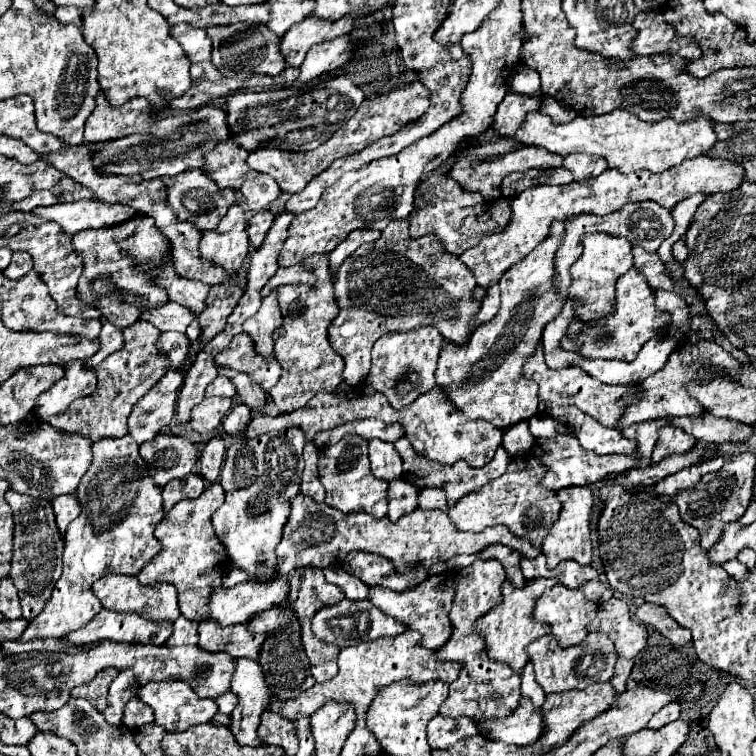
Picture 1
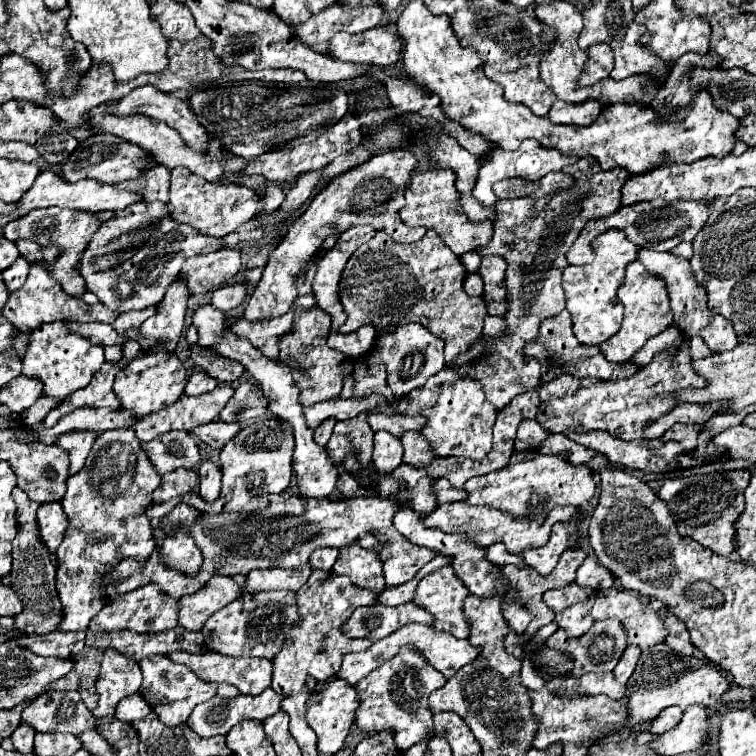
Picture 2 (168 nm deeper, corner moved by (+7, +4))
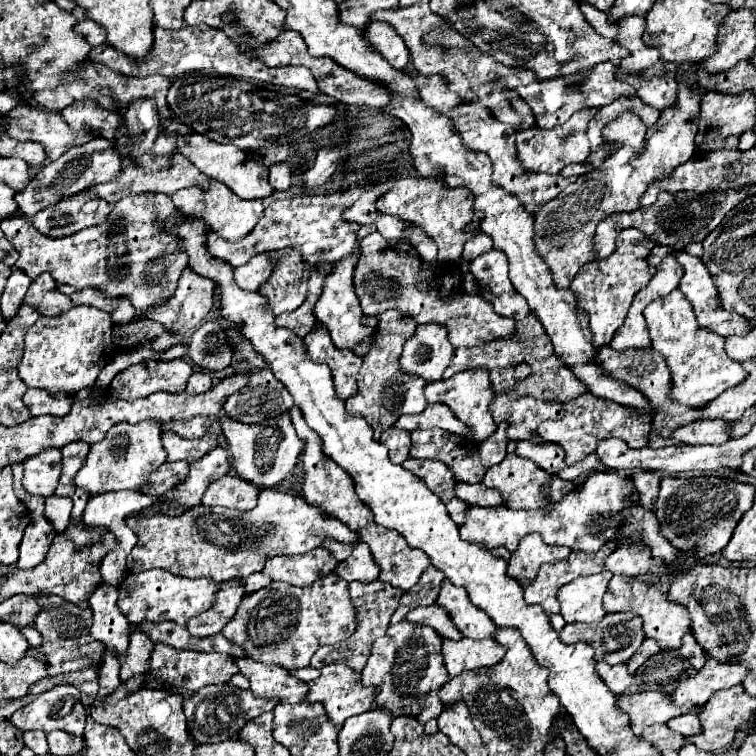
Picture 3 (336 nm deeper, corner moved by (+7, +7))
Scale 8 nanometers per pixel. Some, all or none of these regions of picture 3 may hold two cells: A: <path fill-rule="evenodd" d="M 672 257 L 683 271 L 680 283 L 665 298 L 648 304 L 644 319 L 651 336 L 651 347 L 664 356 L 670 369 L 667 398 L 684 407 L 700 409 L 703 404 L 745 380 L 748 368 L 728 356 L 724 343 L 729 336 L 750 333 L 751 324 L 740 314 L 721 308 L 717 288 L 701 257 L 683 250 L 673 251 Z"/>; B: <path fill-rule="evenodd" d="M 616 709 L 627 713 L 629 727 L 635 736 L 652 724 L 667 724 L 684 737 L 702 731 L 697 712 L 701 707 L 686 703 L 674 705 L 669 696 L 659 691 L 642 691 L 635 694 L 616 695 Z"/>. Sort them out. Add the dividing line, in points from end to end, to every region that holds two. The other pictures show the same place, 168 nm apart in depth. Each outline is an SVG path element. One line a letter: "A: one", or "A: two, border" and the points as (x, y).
A: two, border (677, 288), (691, 305), (698, 325), (707, 331), (714, 331), (725, 338)
B: two, border (696, 713), (689, 711), (675, 715), (667, 723)

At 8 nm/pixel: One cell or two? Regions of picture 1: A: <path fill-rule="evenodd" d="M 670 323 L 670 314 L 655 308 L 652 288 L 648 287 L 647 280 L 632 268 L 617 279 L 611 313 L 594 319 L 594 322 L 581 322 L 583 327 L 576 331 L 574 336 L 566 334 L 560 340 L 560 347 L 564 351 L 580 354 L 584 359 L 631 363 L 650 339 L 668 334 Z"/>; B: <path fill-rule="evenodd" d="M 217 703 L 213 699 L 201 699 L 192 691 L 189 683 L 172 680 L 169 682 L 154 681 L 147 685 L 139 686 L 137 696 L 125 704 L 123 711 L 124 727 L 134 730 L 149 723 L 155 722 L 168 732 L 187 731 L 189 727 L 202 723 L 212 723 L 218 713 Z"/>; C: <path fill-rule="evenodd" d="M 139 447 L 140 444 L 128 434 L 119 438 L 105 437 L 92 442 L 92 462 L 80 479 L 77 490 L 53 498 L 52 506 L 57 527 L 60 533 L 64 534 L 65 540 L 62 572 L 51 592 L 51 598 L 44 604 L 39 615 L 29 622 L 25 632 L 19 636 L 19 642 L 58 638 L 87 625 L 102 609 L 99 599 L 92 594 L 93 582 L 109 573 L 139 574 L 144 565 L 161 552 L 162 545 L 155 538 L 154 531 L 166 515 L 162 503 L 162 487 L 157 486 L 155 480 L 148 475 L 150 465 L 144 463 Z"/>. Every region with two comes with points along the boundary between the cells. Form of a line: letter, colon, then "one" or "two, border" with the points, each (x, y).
A: one
B: two, border (137, 696), (152, 710), (154, 721)
C: two, border (74, 493), (80, 504), (80, 512), (67, 526), (64, 533)

